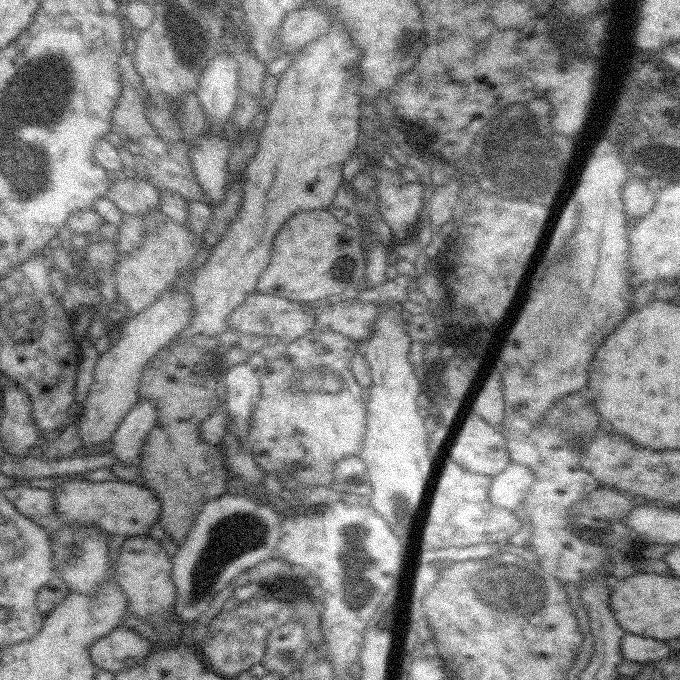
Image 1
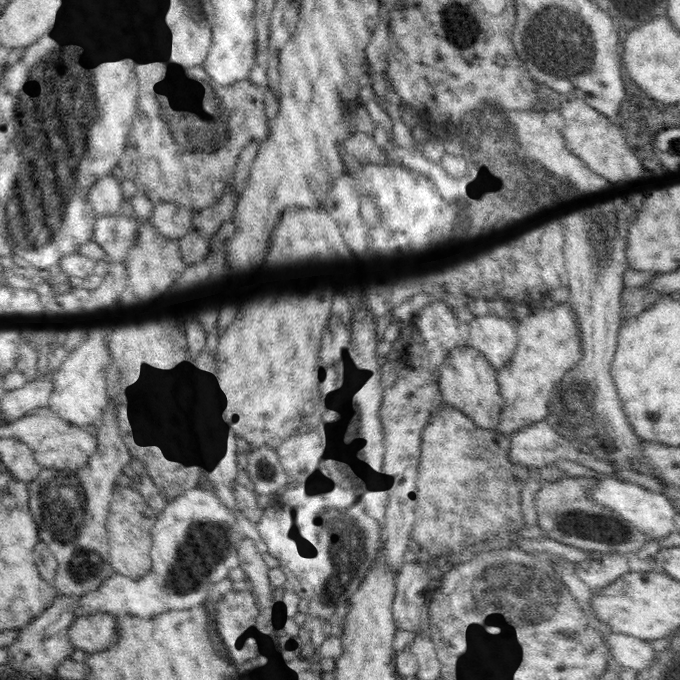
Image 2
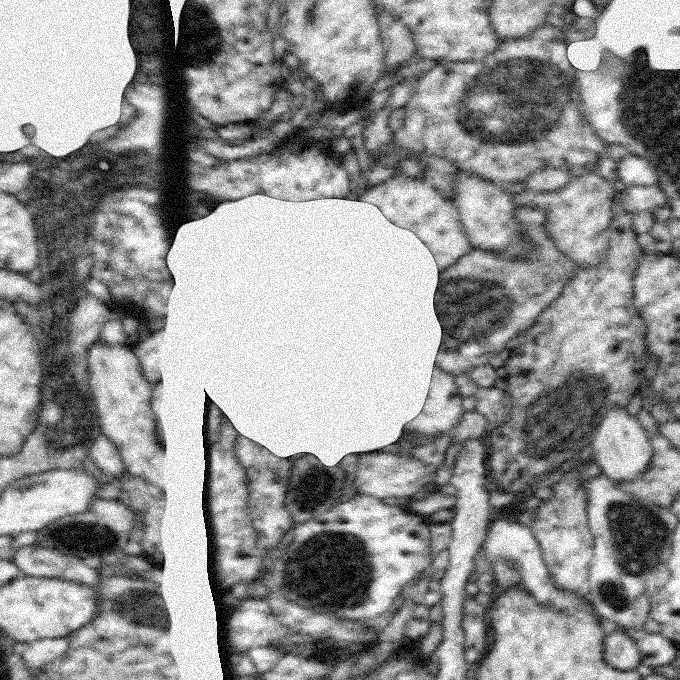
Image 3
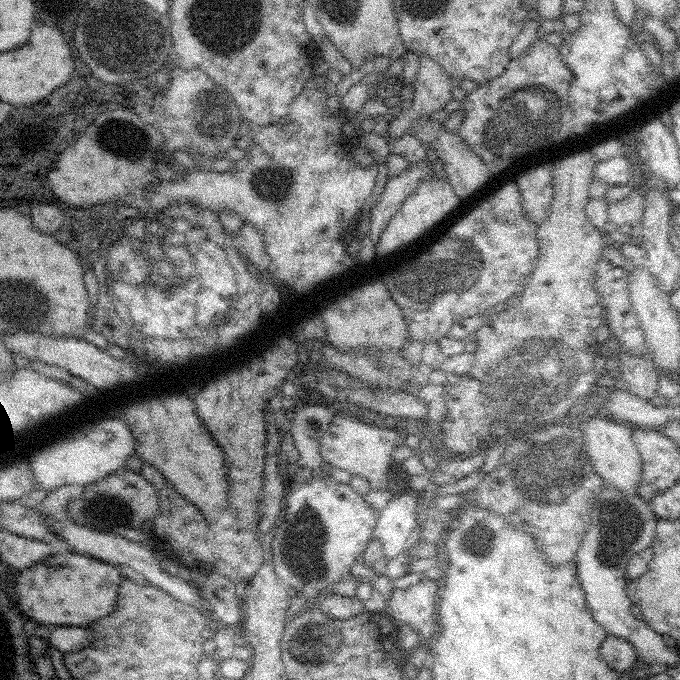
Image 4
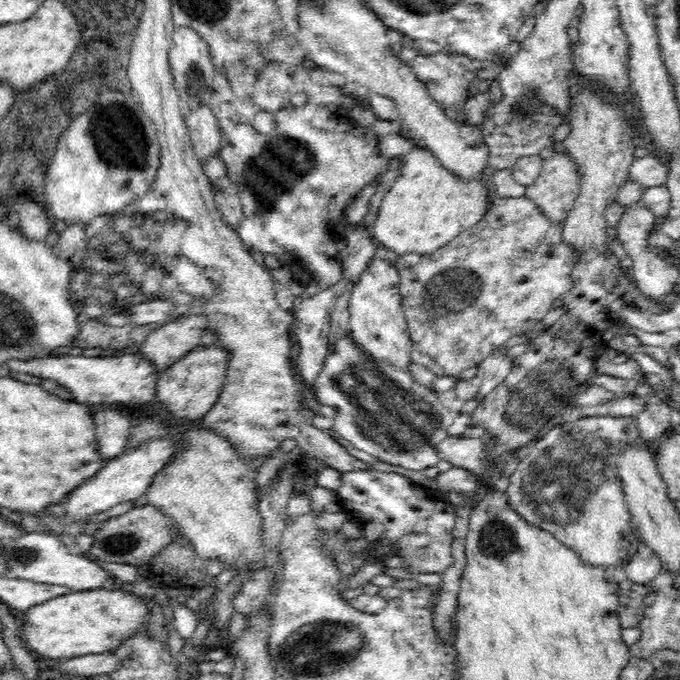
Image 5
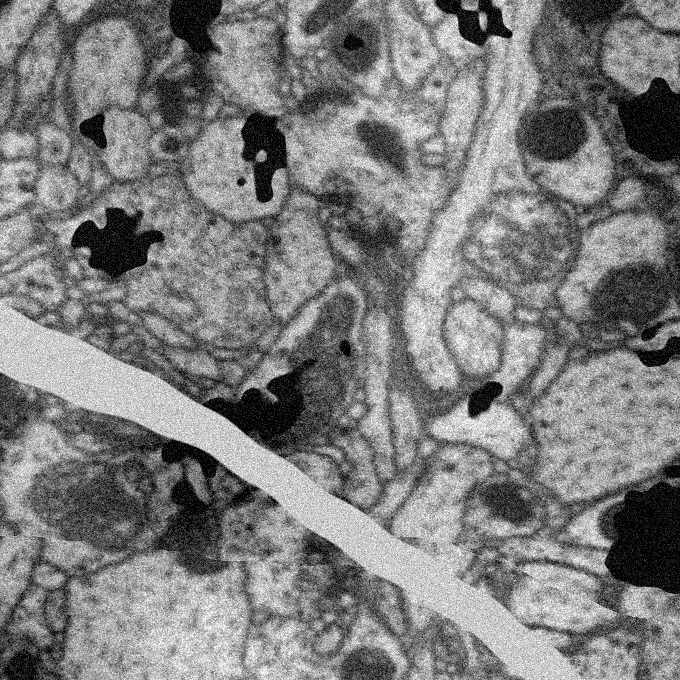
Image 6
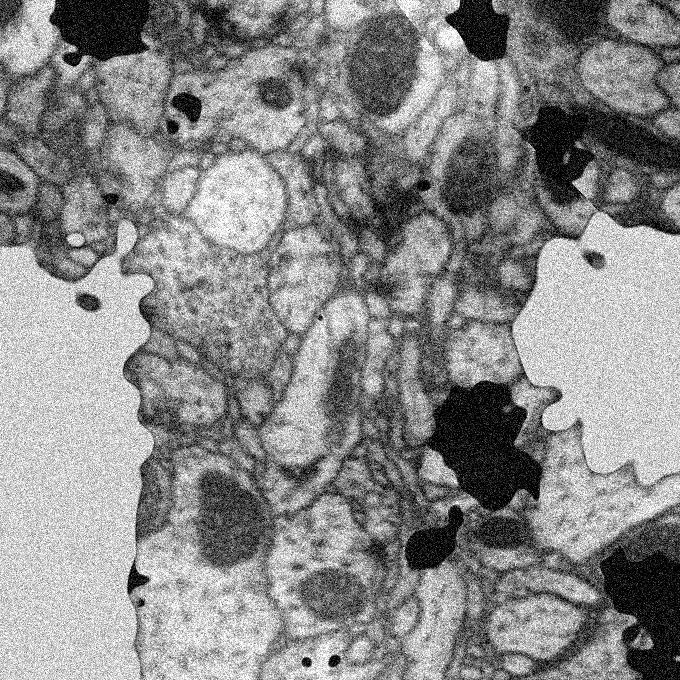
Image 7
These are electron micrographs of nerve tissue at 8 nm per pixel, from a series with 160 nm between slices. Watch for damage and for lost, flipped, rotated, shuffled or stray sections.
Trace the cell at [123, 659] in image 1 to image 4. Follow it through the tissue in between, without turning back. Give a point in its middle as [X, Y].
[619, 655]

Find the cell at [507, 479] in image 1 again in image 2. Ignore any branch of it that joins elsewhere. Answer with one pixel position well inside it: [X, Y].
[534, 447]

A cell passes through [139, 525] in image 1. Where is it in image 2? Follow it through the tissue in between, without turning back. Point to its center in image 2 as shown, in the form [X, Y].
[56, 445]

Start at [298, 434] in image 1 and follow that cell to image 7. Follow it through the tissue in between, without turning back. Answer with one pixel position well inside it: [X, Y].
[302, 273]

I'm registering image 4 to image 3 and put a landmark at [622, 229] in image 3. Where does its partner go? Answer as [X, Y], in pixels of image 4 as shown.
[566, 207]

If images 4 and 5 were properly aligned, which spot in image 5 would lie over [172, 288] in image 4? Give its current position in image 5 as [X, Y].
[150, 282]

